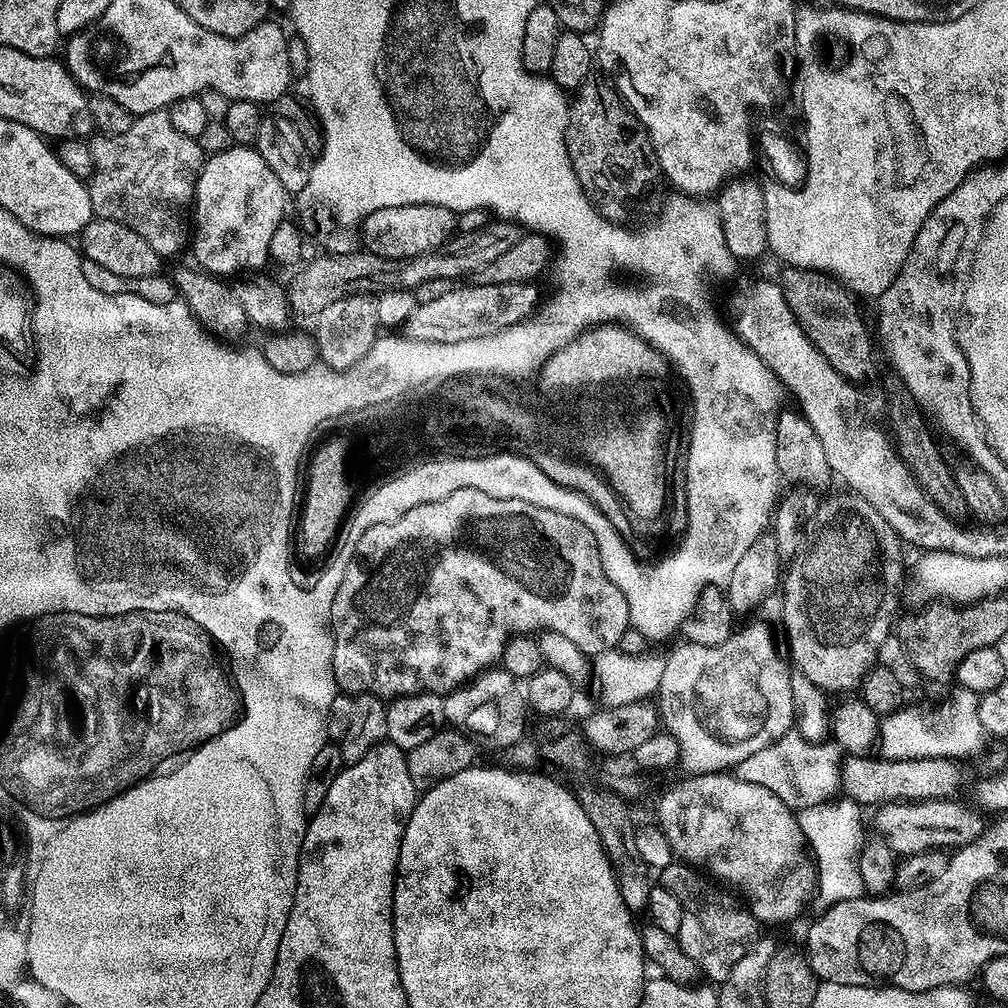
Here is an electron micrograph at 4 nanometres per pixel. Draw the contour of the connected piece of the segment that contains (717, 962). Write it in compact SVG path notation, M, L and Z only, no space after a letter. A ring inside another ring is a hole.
M673 862L670 866L663 868L659 876L659 883L663 888L670 890L670 894L674 894L678 902L682 902L684 913L682 930L678 937L682 950L686 950L686 954L690 954L690 958L698 962L701 973L705 977L709 976L712 982L725 980L730 970L734 970L734 962L738 962L742 954L749 952L758 939L756 917L731 891L717 886L711 879L705 878L695 867L687 863Z

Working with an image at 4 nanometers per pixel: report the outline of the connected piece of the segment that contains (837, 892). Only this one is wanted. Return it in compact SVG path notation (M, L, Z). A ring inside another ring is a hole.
M838 800L818 806L806 806L798 812L800 829L816 866L814 904L820 910L838 902L861 899L865 895L862 874L858 874L858 858L866 843L866 835L864 836L864 828L860 822L862 808L854 800Z

